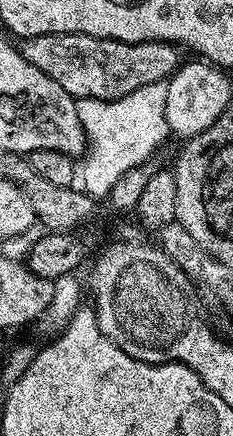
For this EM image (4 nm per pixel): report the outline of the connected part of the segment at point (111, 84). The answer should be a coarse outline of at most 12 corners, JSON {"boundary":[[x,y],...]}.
{"boundary":[[87,34],[25,39],[28,64],[75,100],[166,82],[173,42]]}

